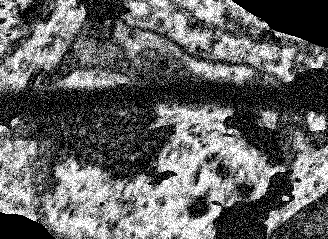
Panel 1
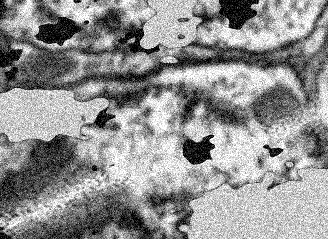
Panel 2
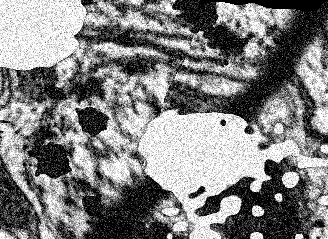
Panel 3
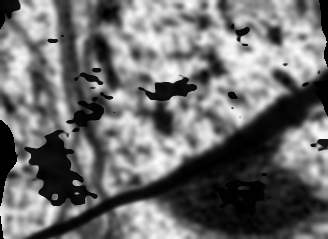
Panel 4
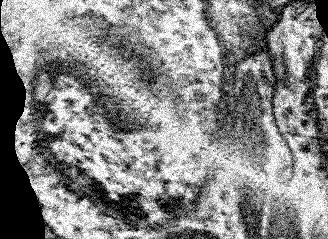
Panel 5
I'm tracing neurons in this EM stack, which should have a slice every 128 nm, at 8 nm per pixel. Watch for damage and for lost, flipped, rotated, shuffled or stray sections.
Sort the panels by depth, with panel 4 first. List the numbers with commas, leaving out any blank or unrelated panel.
4, 3, 2, 1, 5

